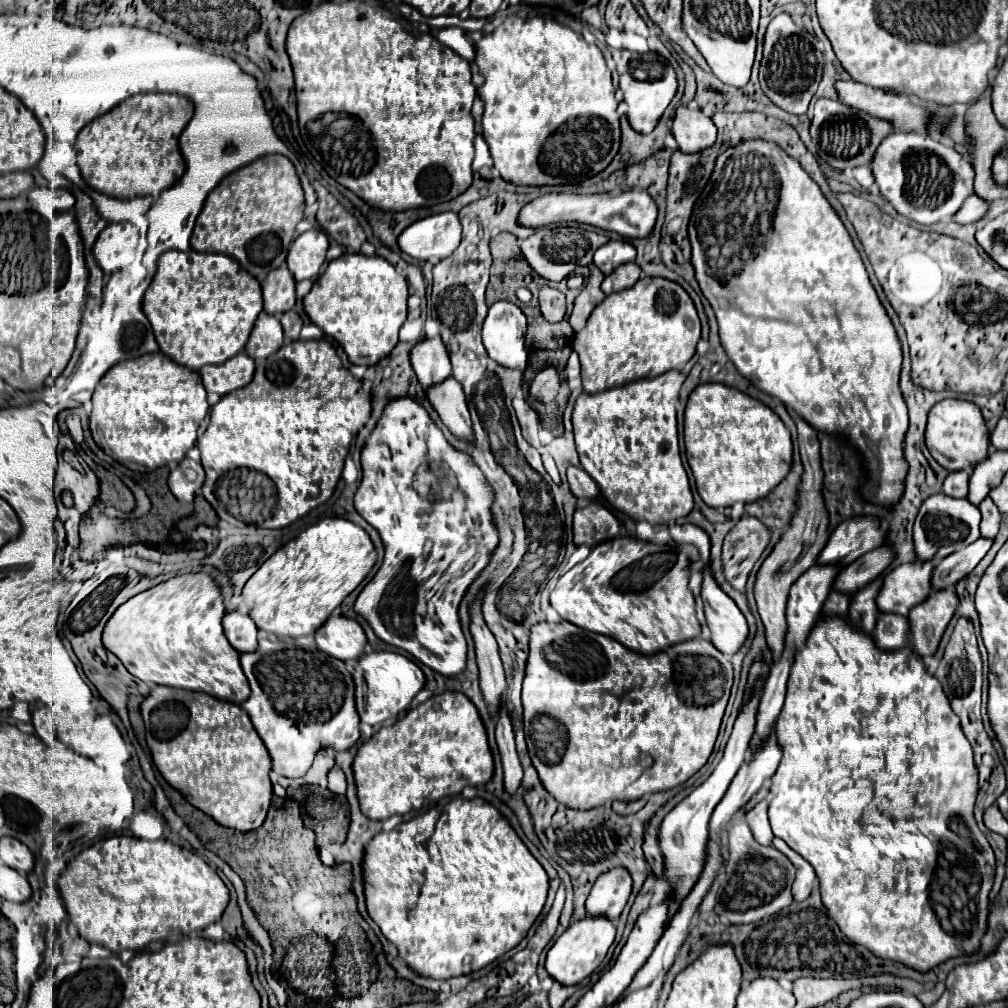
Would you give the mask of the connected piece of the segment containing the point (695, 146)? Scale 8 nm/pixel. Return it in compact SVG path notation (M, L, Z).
M680 105L674 115L672 135L678 141L680 151L696 153L716 141L716 125L704 113Z

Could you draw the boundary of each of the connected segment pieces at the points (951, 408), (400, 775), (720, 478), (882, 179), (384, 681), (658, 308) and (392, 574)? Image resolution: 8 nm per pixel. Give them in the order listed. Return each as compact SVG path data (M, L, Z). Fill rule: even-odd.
M964 399L940 401L938 405L932 407L932 411L928 415L926 445L932 453L932 457L948 471L974 469L976 463L980 463L988 457L988 447L990 447L990 431L986 427L982 409Z
M446 691L410 709L400 723L366 739L352 763L360 809L368 819L406 815L442 797L460 795L466 785L488 783L494 761L482 719L464 693Z
M702 383L690 393L684 413L684 441L686 457L696 477L696 489L710 507L730 507L738 501L752 503L764 499L786 477L792 465L790 431L782 419L764 403L722 383Z
M894 131L888 137L884 137L884 141L876 149L876 157L872 159L872 175L874 175L874 181L880 189L880 193L892 203L892 207L900 215L904 215L910 221L920 223L920 225L932 225L940 219L950 219L960 209L964 199L968 195L972 195L972 191L974 191L972 189L974 169L972 169L968 157L958 153L950 145L934 141L926 133L898 133L898 131Z
M372 651L360 657L358 665L364 669L364 681L366 681L366 693L356 695L356 707L362 723L382 725L394 719L400 711L406 711L410 707L416 693L424 687L424 673L420 671L420 667L400 653Z
M640 277L632 289L608 295L588 317L586 327L574 335L572 349L580 355L582 381L586 393L600 393L610 387L620 387L638 379L656 377L666 371L686 365L696 353L696 343L700 339L700 319L696 315L690 295L674 281L664 277Z
M398 397L388 401L382 417L362 447L362 471L364 477L354 495L354 507L380 533L386 555L374 579L366 583L366 587L356 597L354 611L358 611L358 615L368 621L376 637L384 643L410 653L422 665L444 677L454 677L462 673L466 665L466 639L458 617L460 601L468 585L484 571L490 555L500 543L500 529L494 525L492 515L496 493L478 465L474 465L472 457L468 457L464 451L456 451L446 441L442 429L430 419L424 405L414 397ZM424 459L440 459L442 463L450 465L450 469L454 469L458 487L448 499L428 501L416 493L412 481Z

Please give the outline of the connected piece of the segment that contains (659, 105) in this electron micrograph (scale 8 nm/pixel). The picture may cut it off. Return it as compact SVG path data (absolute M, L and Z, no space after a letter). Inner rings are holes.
M614 49L612 57L616 61L616 71L620 75L620 89L624 93L624 103L628 105L626 117L636 129L636 133L650 133L658 119L662 117L664 109L676 95L676 75L672 65L656 55L656 53L634 53L634 51L624 51L624 49Z

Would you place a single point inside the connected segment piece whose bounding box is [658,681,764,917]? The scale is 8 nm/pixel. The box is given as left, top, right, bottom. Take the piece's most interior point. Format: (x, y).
(683, 836)

